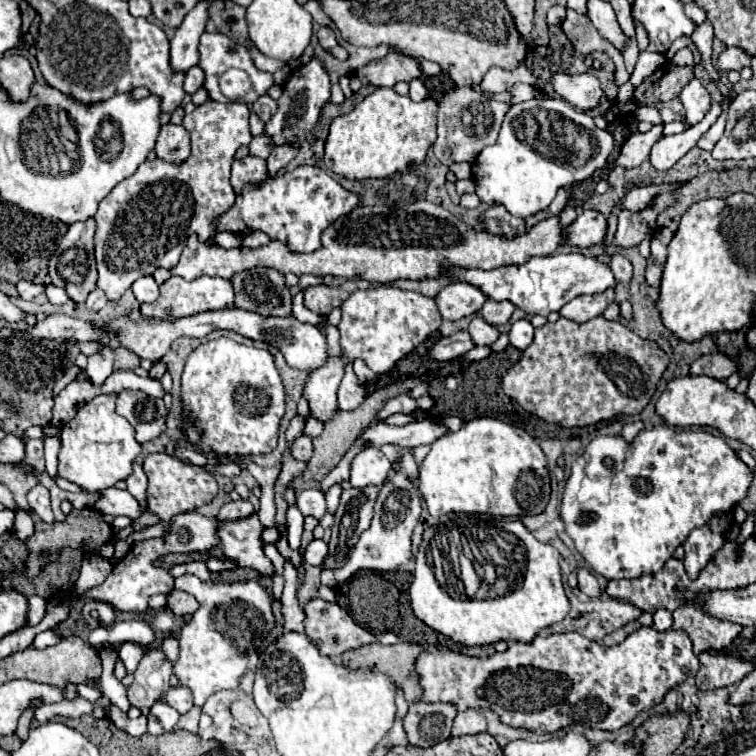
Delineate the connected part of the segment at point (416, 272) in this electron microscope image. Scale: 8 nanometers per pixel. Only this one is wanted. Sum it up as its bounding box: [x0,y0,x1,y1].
[170,200,562,284]

